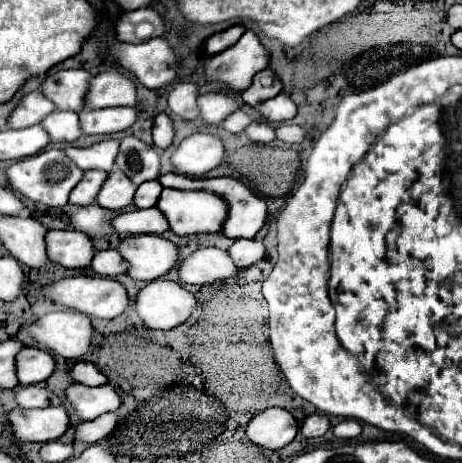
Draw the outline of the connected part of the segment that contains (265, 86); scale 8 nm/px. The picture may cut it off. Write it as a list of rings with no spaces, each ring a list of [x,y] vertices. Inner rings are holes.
[[[265,69],[265,71],[261,71],[261,73],[255,75],[251,87],[245,89],[241,93],[241,97],[243,97],[243,101],[247,105],[257,105],[261,101],[267,101],[267,99],[279,95],[281,91],[283,91],[281,79],[271,69]]]

